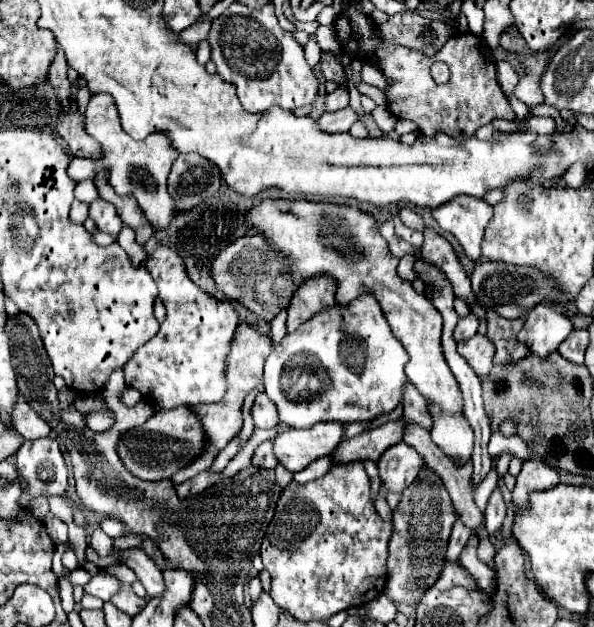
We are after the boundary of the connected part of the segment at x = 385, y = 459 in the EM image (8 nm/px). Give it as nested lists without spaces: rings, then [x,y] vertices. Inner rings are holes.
[[[405,442],[393,444],[393,448],[387,448],[377,460],[381,486],[387,492],[403,492],[419,474],[419,470],[425,466],[425,460]]]

